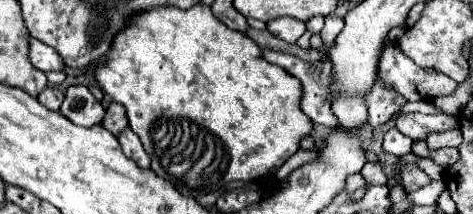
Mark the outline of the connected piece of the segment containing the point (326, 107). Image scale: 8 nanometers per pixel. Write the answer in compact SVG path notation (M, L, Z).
M270 48L262 50L262 56L276 64L282 66L288 74L296 76L302 84L302 100L300 108L302 112L316 124L324 126L336 126L336 118L330 110L330 94L328 94L328 84L330 84L330 60L328 62L318 62L318 64L308 64L306 68L298 66L300 60L296 56L280 54Z

